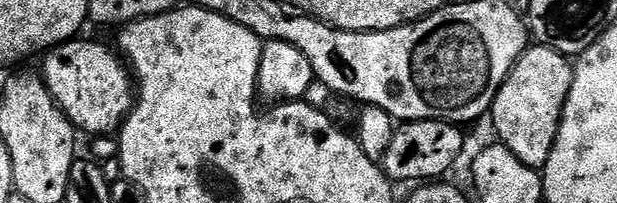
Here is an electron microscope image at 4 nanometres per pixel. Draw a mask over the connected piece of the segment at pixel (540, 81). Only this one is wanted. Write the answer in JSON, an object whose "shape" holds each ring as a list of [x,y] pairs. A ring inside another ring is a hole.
{"shape":[[[542,46],[528,47],[507,75],[507,81],[503,83],[493,102],[489,120],[495,123],[498,143],[517,154],[517,158],[521,158],[525,166],[542,170],[547,164],[574,81],[572,61],[557,50]]]}

